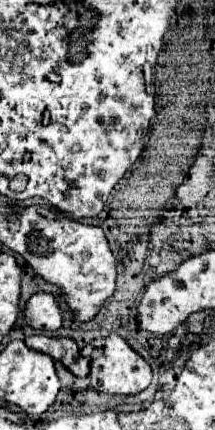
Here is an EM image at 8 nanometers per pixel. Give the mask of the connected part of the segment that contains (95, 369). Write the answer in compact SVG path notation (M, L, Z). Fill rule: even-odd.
M110 332L106 338L96 338L82 348L82 356L90 358L90 382L92 388L110 394L138 394L152 380L150 364L118 334Z

